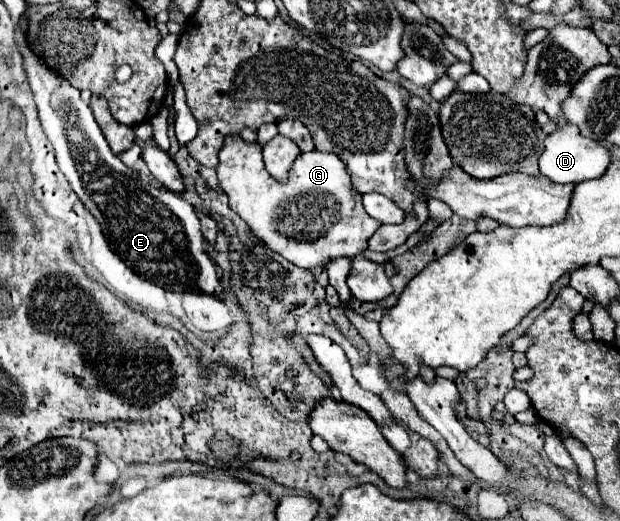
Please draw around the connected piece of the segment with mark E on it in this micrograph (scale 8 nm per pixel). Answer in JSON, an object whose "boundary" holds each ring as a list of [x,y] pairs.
{"boundary":[[[16,41],[18,51],[24,61],[24,71],[28,77],[28,83],[32,87],[38,111],[40,111],[40,121],[44,127],[46,137],[54,145],[56,159],[60,165],[60,171],[66,175],[68,183],[72,185],[74,193],[80,197],[80,201],[92,211],[92,215],[98,219],[102,233],[110,245],[110,249],[142,279],[164,287],[168,291],[196,291],[196,293],[210,293],[210,295],[222,295],[222,283],[220,277],[216,275],[216,265],[208,257],[204,249],[204,237],[200,233],[200,221],[194,213],[194,207],[186,203],[178,193],[172,193],[168,189],[156,189],[148,185],[140,175],[132,169],[128,169],[118,155],[112,153],[108,141],[104,139],[98,123],[94,121],[92,109],[82,101],[80,91],[64,77],[58,73],[52,73],[32,49],[28,49],[28,41]]]}

